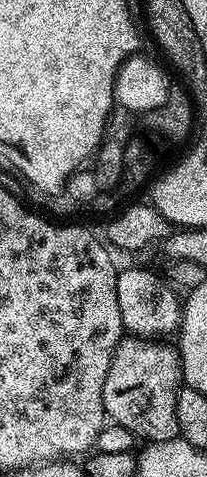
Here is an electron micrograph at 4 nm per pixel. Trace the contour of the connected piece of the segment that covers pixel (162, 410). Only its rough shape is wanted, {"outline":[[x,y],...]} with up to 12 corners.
{"outline":[[127,336],[104,415],[144,443],[179,437],[174,345]]}

